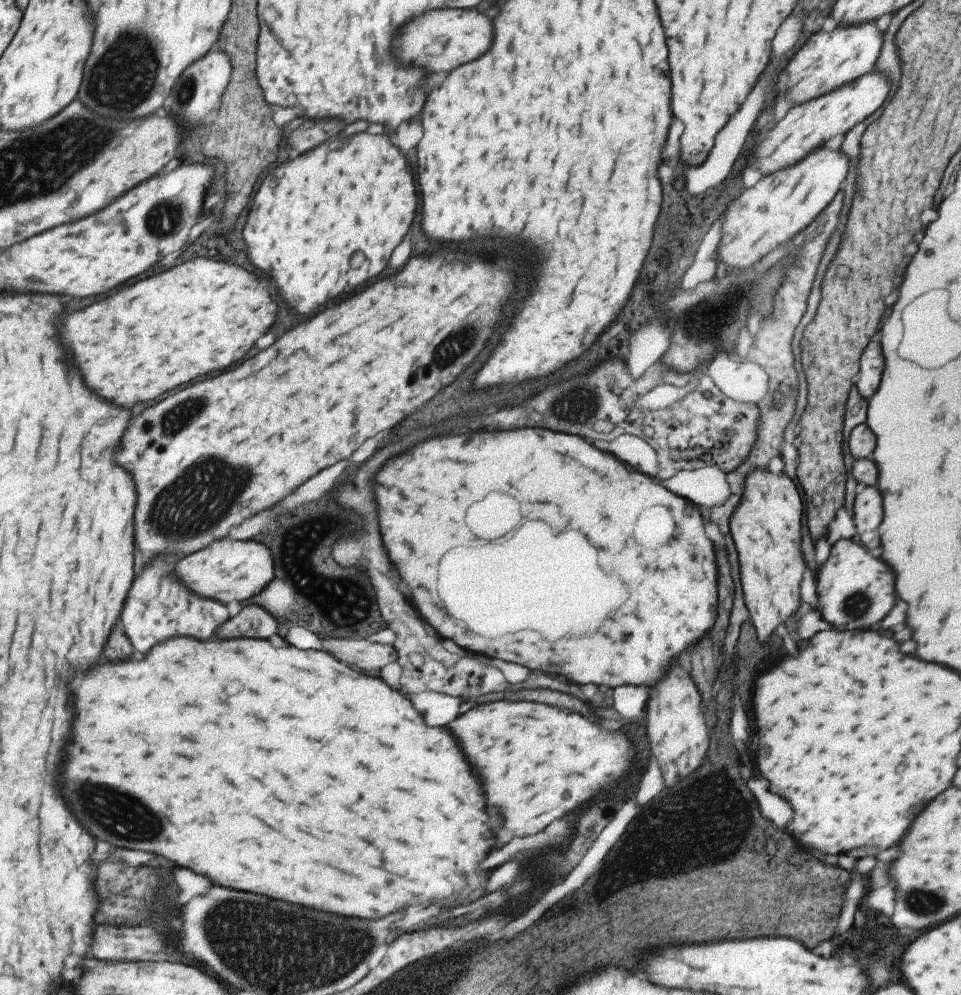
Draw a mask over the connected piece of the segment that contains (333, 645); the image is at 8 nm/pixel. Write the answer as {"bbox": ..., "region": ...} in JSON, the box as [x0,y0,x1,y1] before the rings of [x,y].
{"bbox":[322,638,397,670],"region":[[[322,638],[322,646],[336,654],[336,658],[358,666],[360,670],[380,670],[397,660],[396,649],[373,643],[368,640],[340,640],[340,638]]]}

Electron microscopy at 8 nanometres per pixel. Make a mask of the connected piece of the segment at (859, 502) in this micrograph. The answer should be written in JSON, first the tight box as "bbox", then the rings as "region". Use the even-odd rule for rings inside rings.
{"bbox":[853,487,882,550],"region":[[[865,487],[858,492],[853,502],[853,521],[856,540],[868,550],[878,548],[878,526],[882,522],[882,496],[876,487]]]}

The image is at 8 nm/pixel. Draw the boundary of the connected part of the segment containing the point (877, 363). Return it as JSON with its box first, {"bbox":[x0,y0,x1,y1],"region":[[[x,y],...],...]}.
{"bbox":[854,340,884,400],"region":[[[871,340],[863,350],[859,371],[854,381],[858,394],[864,400],[868,400],[876,392],[883,370],[884,358],[880,344],[876,340]]]}

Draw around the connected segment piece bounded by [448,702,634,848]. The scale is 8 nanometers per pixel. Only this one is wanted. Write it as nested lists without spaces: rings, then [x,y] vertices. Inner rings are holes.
[[[528,702],[480,704],[452,720],[448,730],[484,784],[486,806],[490,806],[496,824],[496,848],[506,846],[512,838],[542,832],[550,822],[570,812],[578,800],[586,800],[586,768],[594,768],[590,778],[596,778],[596,788],[602,790],[628,774],[634,760],[634,750],[624,734],[602,732],[596,722],[574,712]],[[516,718],[522,718],[526,728],[516,730]]]

